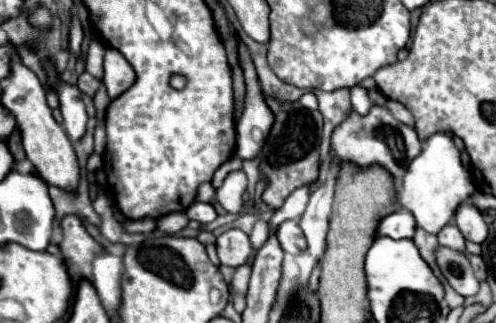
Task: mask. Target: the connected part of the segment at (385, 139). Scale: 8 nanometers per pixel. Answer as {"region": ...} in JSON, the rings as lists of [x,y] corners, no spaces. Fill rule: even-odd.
{"region":[[[374,105],[366,117],[360,117],[358,113],[352,111],[352,115],[336,127],[336,131],[332,135],[332,151],[334,151],[338,163],[350,161],[360,167],[368,167],[374,163],[382,165],[384,169],[388,169],[394,175],[396,185],[400,185],[408,165],[422,151],[422,143],[418,139],[418,133],[412,127],[394,119],[386,107]]]}

